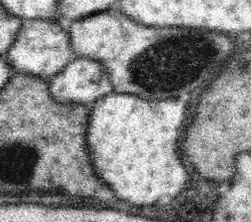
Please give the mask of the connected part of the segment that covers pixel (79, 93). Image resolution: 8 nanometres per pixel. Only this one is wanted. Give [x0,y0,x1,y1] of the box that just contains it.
[48,55,115,107]

